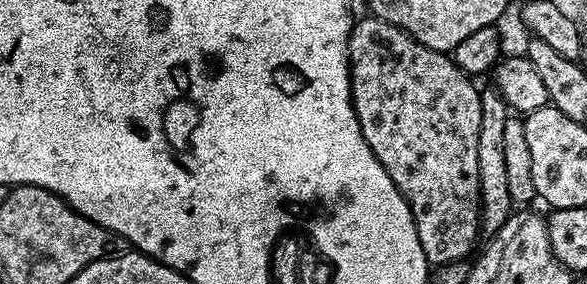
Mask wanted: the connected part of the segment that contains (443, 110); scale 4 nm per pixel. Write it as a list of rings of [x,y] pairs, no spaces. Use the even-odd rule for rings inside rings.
[[[359,18],[350,28],[350,96],[354,98],[360,129],[409,205],[426,260],[432,265],[469,260],[479,246],[482,214],[480,165],[476,157],[482,100],[479,88],[474,88],[475,80],[463,73],[447,52],[422,45],[384,19],[367,18]]]

